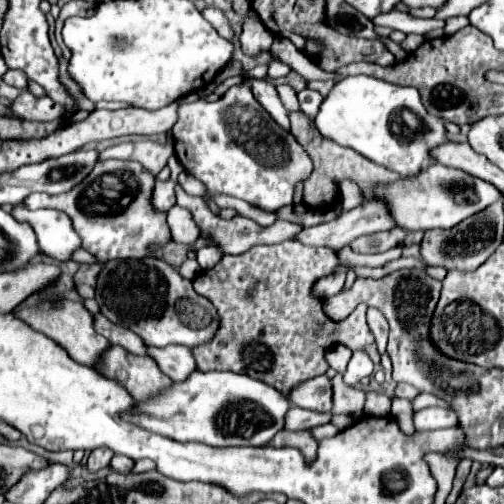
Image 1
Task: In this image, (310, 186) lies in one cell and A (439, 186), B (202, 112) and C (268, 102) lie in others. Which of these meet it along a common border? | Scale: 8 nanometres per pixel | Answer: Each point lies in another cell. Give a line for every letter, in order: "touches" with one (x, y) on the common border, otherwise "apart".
A: touches (385, 186)
B: touches (306, 152)
C: touches (289, 120)

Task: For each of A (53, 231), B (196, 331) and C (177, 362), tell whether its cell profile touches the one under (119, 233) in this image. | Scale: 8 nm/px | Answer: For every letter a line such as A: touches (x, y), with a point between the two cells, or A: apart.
A: touches (58, 210)
B: touches (127, 259)
C: apart

